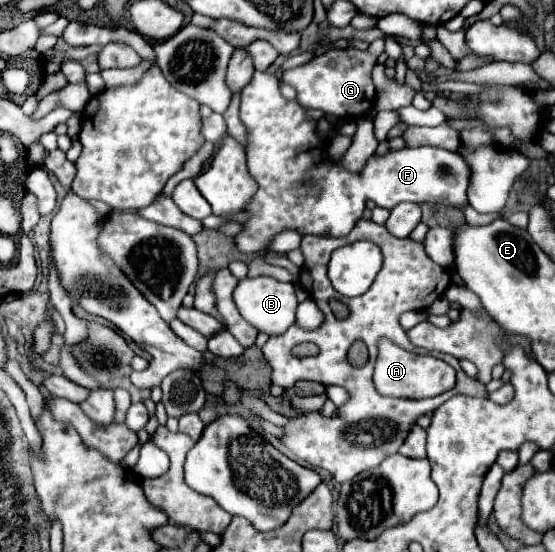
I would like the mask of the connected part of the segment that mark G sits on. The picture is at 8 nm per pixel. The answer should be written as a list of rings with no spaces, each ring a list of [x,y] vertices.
[[[384,38],[374,40],[368,50],[354,50],[354,48],[328,50],[310,60],[308,64],[286,70],[282,74],[282,82],[296,88],[298,104],[304,108],[322,110],[326,116],[334,118],[364,116],[374,106],[376,90],[372,86],[370,72],[382,52],[384,52]]]

